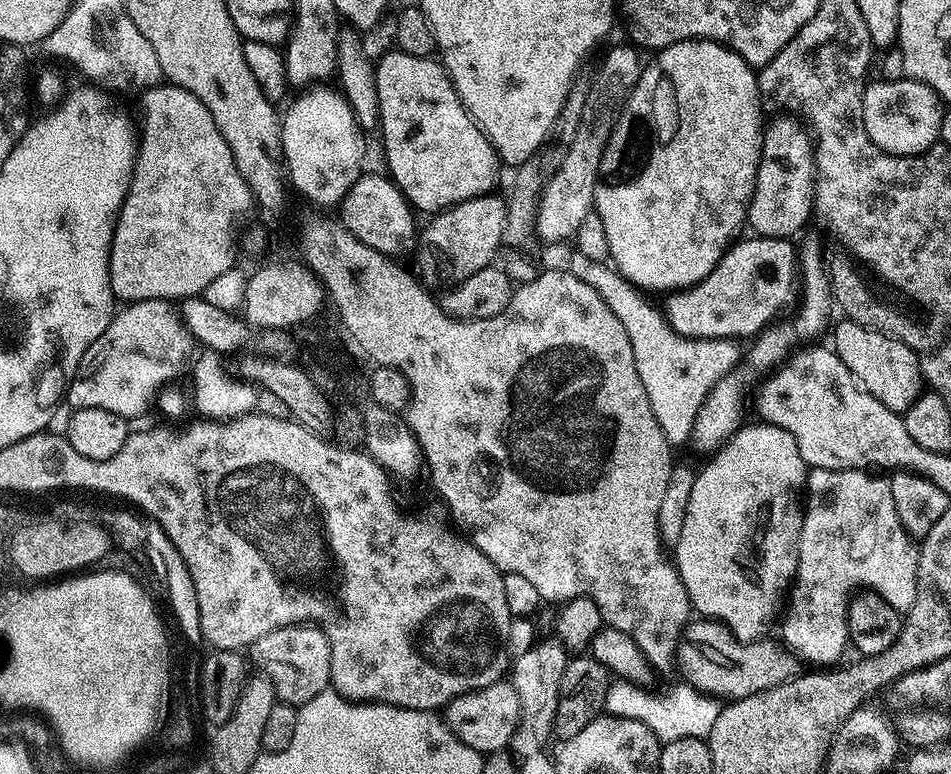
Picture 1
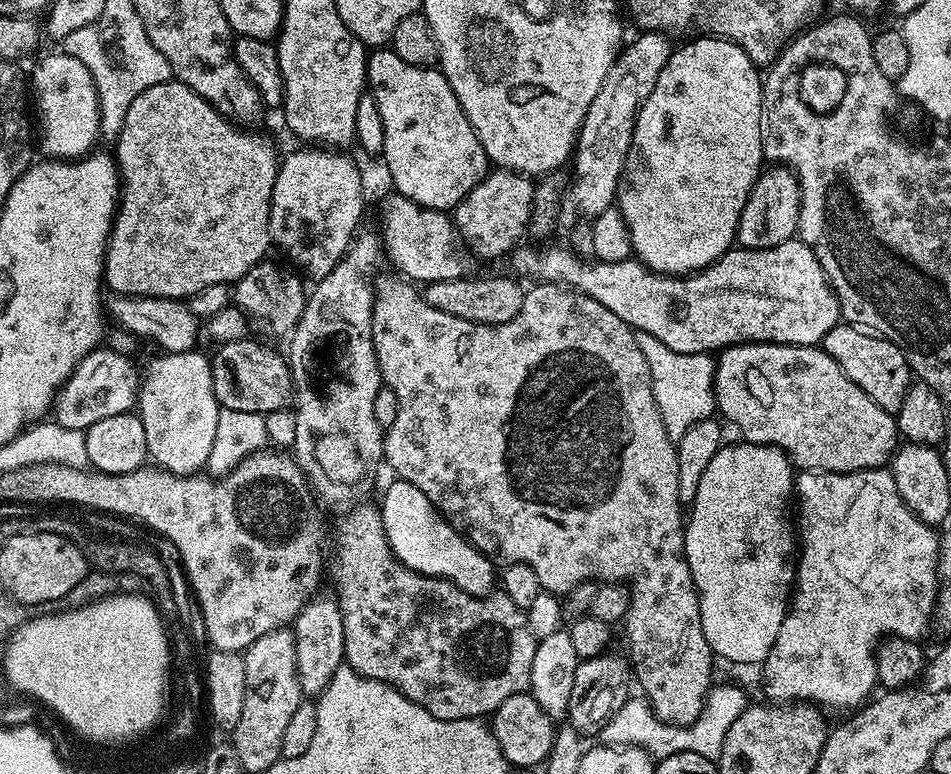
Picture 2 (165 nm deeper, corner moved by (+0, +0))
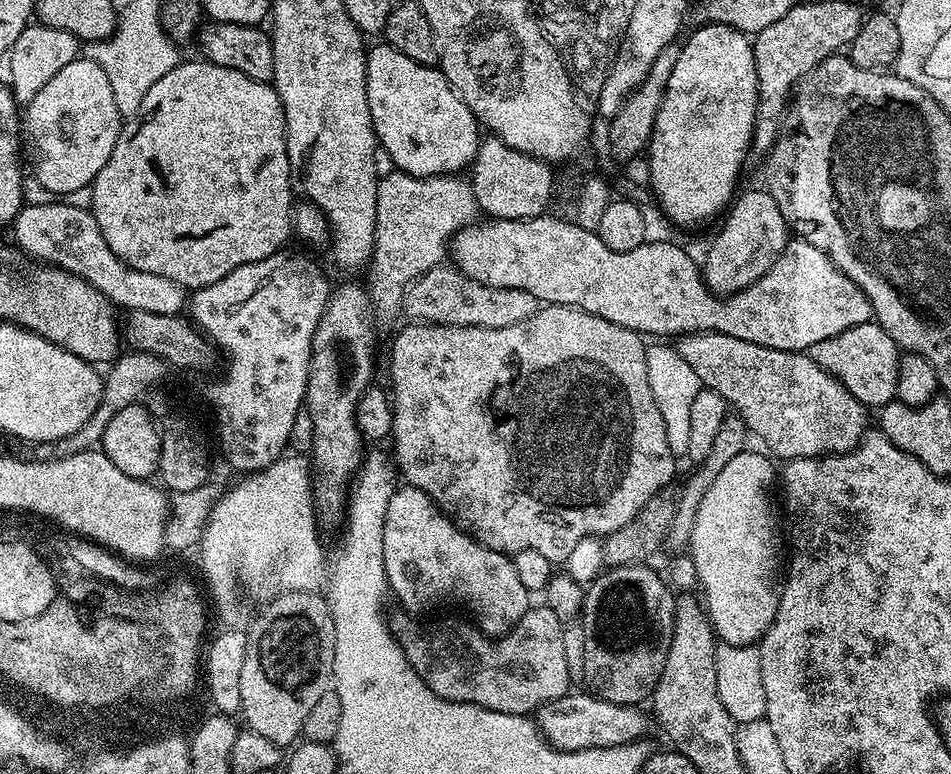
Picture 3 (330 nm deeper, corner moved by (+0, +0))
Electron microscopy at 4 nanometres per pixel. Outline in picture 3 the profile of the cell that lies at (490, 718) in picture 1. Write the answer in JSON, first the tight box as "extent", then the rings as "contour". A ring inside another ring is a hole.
{"extent":[534,690,649,752],"contour":[[[584,690],[575,692],[541,704],[534,713],[534,723],[540,735],[559,752],[618,748],[622,744],[639,741],[639,736],[647,730],[649,717],[644,717],[639,707],[606,702]]]}

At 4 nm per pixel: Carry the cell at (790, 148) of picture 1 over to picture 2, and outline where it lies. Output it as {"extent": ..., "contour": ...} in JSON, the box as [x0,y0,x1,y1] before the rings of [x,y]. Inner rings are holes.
{"extent":[735,166,800,248],"contour":[[[768,166],[754,182],[750,194],[746,198],[746,206],[742,206],[740,225],[736,231],[735,243],[741,248],[769,248],[778,246],[784,240],[791,240],[797,235],[800,227],[800,184],[796,173],[787,166]]]}

